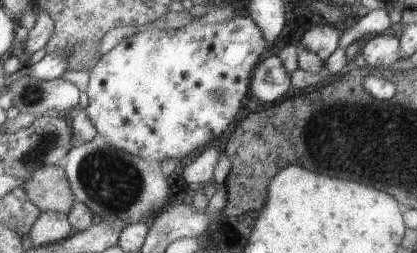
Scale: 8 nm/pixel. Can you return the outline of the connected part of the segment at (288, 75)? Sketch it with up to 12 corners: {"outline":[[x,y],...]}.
{"outline":[[279,55],[260,62],[251,93],[277,102],[292,86]]}

